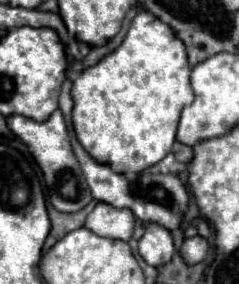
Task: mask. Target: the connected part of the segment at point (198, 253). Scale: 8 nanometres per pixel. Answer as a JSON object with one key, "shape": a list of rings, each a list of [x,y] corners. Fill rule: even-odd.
{"shape":[[[200,236],[186,238],[184,244],[182,244],[182,248],[180,248],[180,254],[182,254],[182,258],[184,258],[186,264],[190,264],[190,266],[198,264],[208,254],[208,242],[204,238],[200,238]]]}

